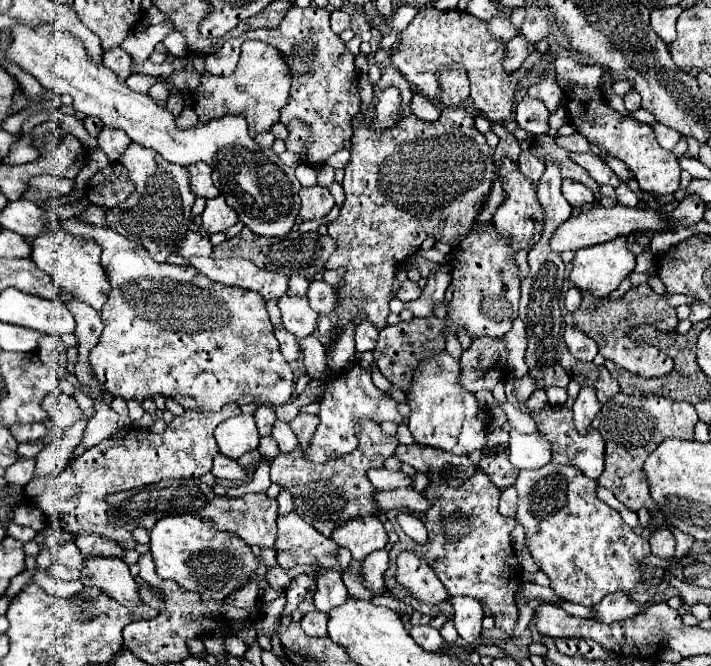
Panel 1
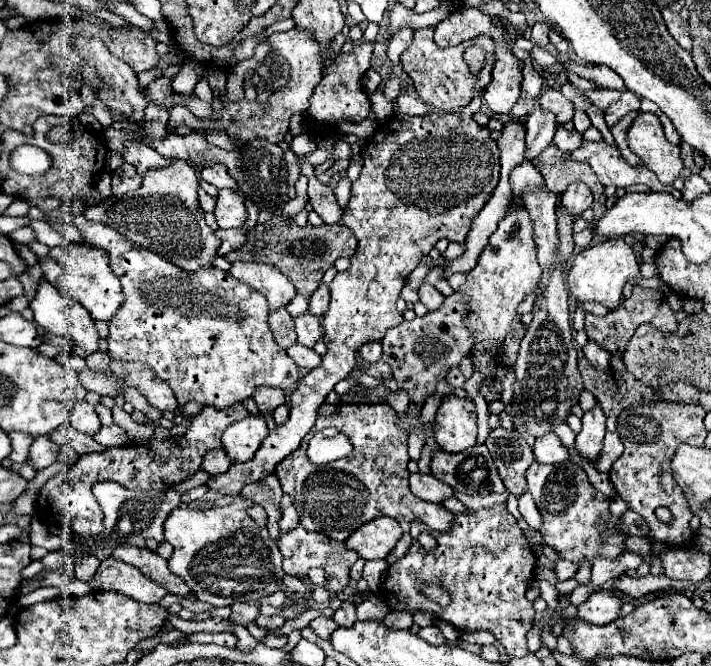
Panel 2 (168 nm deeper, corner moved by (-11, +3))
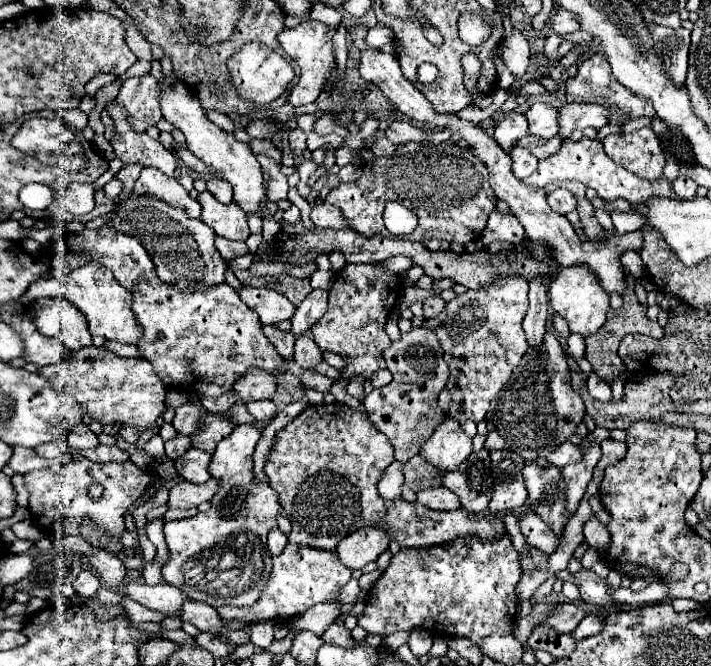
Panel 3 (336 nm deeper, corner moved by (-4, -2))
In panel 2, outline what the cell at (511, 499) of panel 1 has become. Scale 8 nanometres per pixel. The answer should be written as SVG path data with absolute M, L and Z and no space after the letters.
M526 492L526 494L520 496L518 510L520 510L520 514L524 516L524 520L528 522L528 526L530 526L532 530L540 530L540 526L542 526L542 516L540 516L540 512L538 512L538 508L536 508L536 504L534 504L530 492Z

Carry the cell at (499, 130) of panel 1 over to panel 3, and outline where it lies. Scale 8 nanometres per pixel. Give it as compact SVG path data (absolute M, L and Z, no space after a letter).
M511 113L509 117L505 117L497 127L495 127L495 141L499 143L499 147L505 153L511 153L513 145L527 135L527 119L523 113Z

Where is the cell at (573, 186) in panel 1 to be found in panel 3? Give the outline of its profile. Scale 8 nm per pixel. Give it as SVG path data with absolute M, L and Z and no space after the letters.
M555 189L553 193L547 195L547 201L549 201L549 207L561 215L567 215L569 211L577 209L577 199L567 189Z

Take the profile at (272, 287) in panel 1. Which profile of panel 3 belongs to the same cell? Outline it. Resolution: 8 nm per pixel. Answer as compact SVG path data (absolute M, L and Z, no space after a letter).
M241 285L239 297L243 303L249 305L249 309L259 313L263 325L275 325L279 321L291 319L295 313L295 307L289 299L285 299L281 293L267 287Z

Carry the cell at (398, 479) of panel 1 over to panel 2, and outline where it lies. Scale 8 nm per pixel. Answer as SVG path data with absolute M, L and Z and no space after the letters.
M420 472L410 476L410 490L418 498L426 502L436 502L436 504L454 496L454 490L448 484L436 480L432 474L420 474Z

